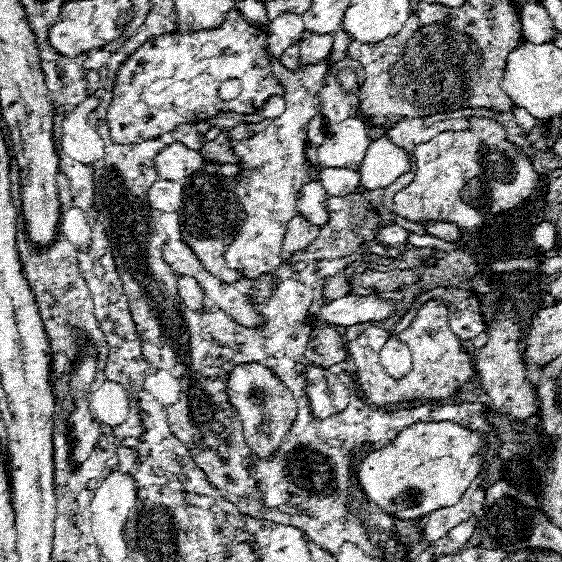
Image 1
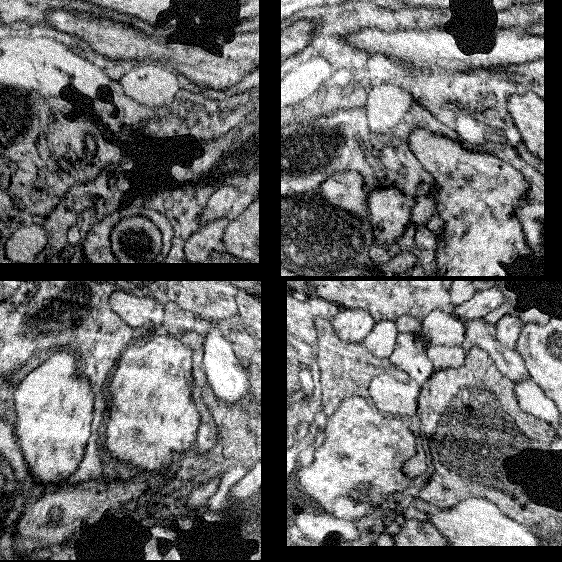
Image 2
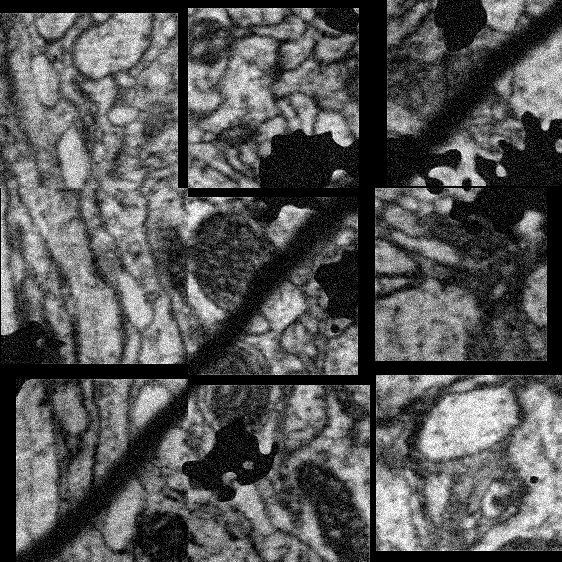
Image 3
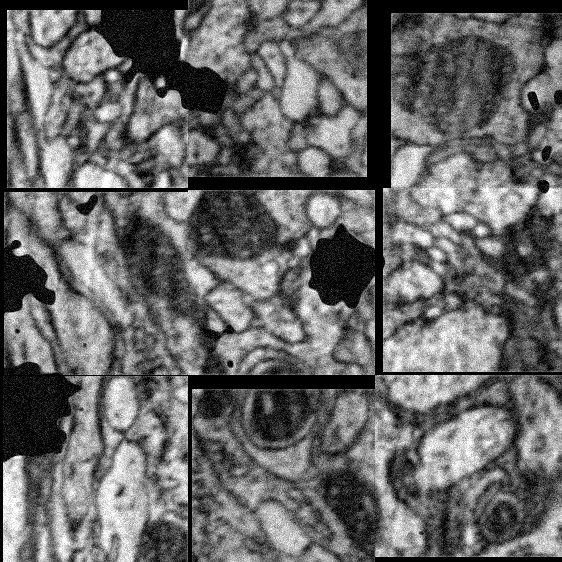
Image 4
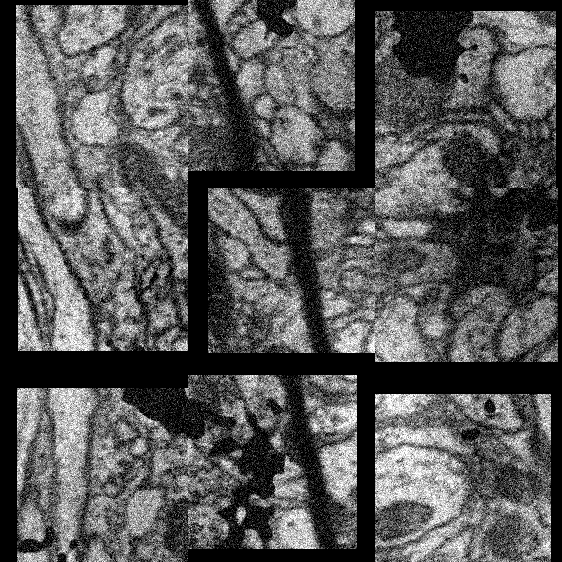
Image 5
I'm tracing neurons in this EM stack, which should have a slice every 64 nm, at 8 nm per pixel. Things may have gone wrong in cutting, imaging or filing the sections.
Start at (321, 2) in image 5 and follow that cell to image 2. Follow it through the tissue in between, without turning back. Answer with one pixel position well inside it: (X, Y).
(532, 399)

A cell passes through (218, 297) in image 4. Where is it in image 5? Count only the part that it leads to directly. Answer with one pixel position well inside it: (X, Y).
(237, 255)

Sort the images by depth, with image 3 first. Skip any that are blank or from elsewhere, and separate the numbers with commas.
3, 4, 2, 1, 5

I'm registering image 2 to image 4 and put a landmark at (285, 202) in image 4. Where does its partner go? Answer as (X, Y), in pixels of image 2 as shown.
(360, 292)

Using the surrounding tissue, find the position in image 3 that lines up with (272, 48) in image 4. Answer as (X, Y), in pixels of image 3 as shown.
(300, 95)

